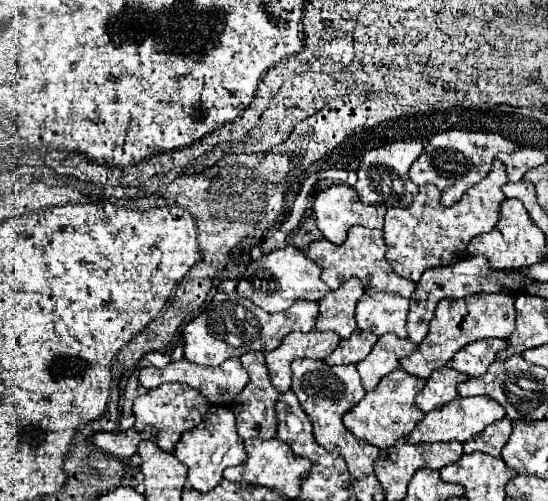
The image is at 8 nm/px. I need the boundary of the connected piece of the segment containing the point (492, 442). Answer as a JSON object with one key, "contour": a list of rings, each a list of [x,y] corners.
{"contour":[[[500,419],[492,425],[488,425],[482,433],[478,433],[476,437],[472,437],[464,443],[464,453],[482,451],[486,455],[500,457],[500,451],[510,437],[510,423],[512,423],[510,419]]]}

